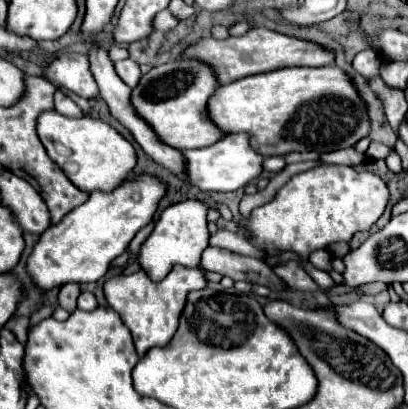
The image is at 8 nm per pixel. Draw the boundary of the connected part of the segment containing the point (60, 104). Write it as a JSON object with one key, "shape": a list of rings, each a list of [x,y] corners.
{"shape":[[[63,92],[55,94],[55,110],[65,116],[83,116],[81,108],[71,98],[67,98]]]}

